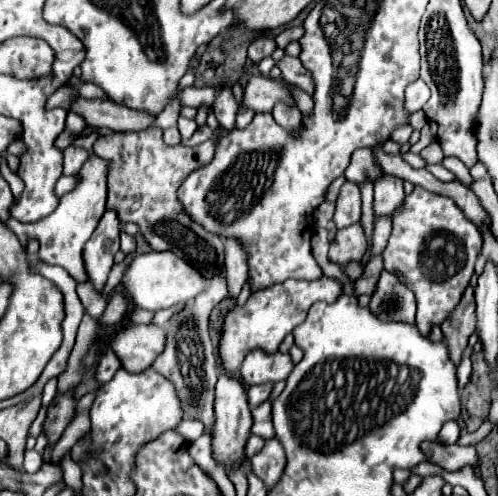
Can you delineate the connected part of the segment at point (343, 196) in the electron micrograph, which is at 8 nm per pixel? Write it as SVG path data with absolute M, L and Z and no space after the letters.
M347 180L341 186L339 198L337 198L337 210L335 210L333 222L337 228L347 228L349 224L359 222L359 218L361 218L361 192L357 184Z

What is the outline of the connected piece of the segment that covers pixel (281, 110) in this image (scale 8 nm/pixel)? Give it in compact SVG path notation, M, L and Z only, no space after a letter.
M277 104L277 108L273 108L273 118L275 118L275 122L277 122L281 128L293 132L295 128L301 126L301 118L303 118L303 116L301 116L301 112L297 110L297 106Z

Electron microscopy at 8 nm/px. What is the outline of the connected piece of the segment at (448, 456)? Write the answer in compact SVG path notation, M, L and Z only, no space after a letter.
M423 442L421 448L431 454L431 462L433 464L439 464L439 466L443 466L449 472L457 472L463 466L471 466L473 474L477 478L481 478L475 446L459 446L459 444L439 446L439 442Z

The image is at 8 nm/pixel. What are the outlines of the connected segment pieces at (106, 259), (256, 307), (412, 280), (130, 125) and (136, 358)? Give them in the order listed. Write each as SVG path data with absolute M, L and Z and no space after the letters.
M105 210L97 230L93 232L91 240L85 246L83 258L85 268L89 272L89 278L95 286L95 290L101 290L107 274L113 266L113 256L119 252L119 218L115 210Z
M323 276L321 280L305 282L305 280L287 280L285 284L275 284L273 288L257 290L249 296L249 300L243 306L235 306L231 312L227 312L221 334L219 334L219 368L225 374L231 374L239 370L245 354L253 348L263 348L265 352L275 352L283 338L293 332L295 326L299 326L311 304L317 300L333 302L337 296L343 294L343 288L333 278Z
M415 186L413 192L405 196L403 206L393 214L393 232L383 250L383 258L385 270L393 272L397 278L401 276L401 284L405 284L417 298L415 326L421 336L429 338L431 328L441 326L455 310L469 286L481 246L481 232L469 218L465 218L453 200L427 192L421 186Z
M77 98L71 110L81 114L89 126L109 128L119 132L141 132L151 128L151 124L155 122L155 116L147 116L141 110L133 110L123 104L103 102L103 100Z
M155 324L121 326L109 340L109 348L117 354L127 372L143 372L165 346L165 332Z

